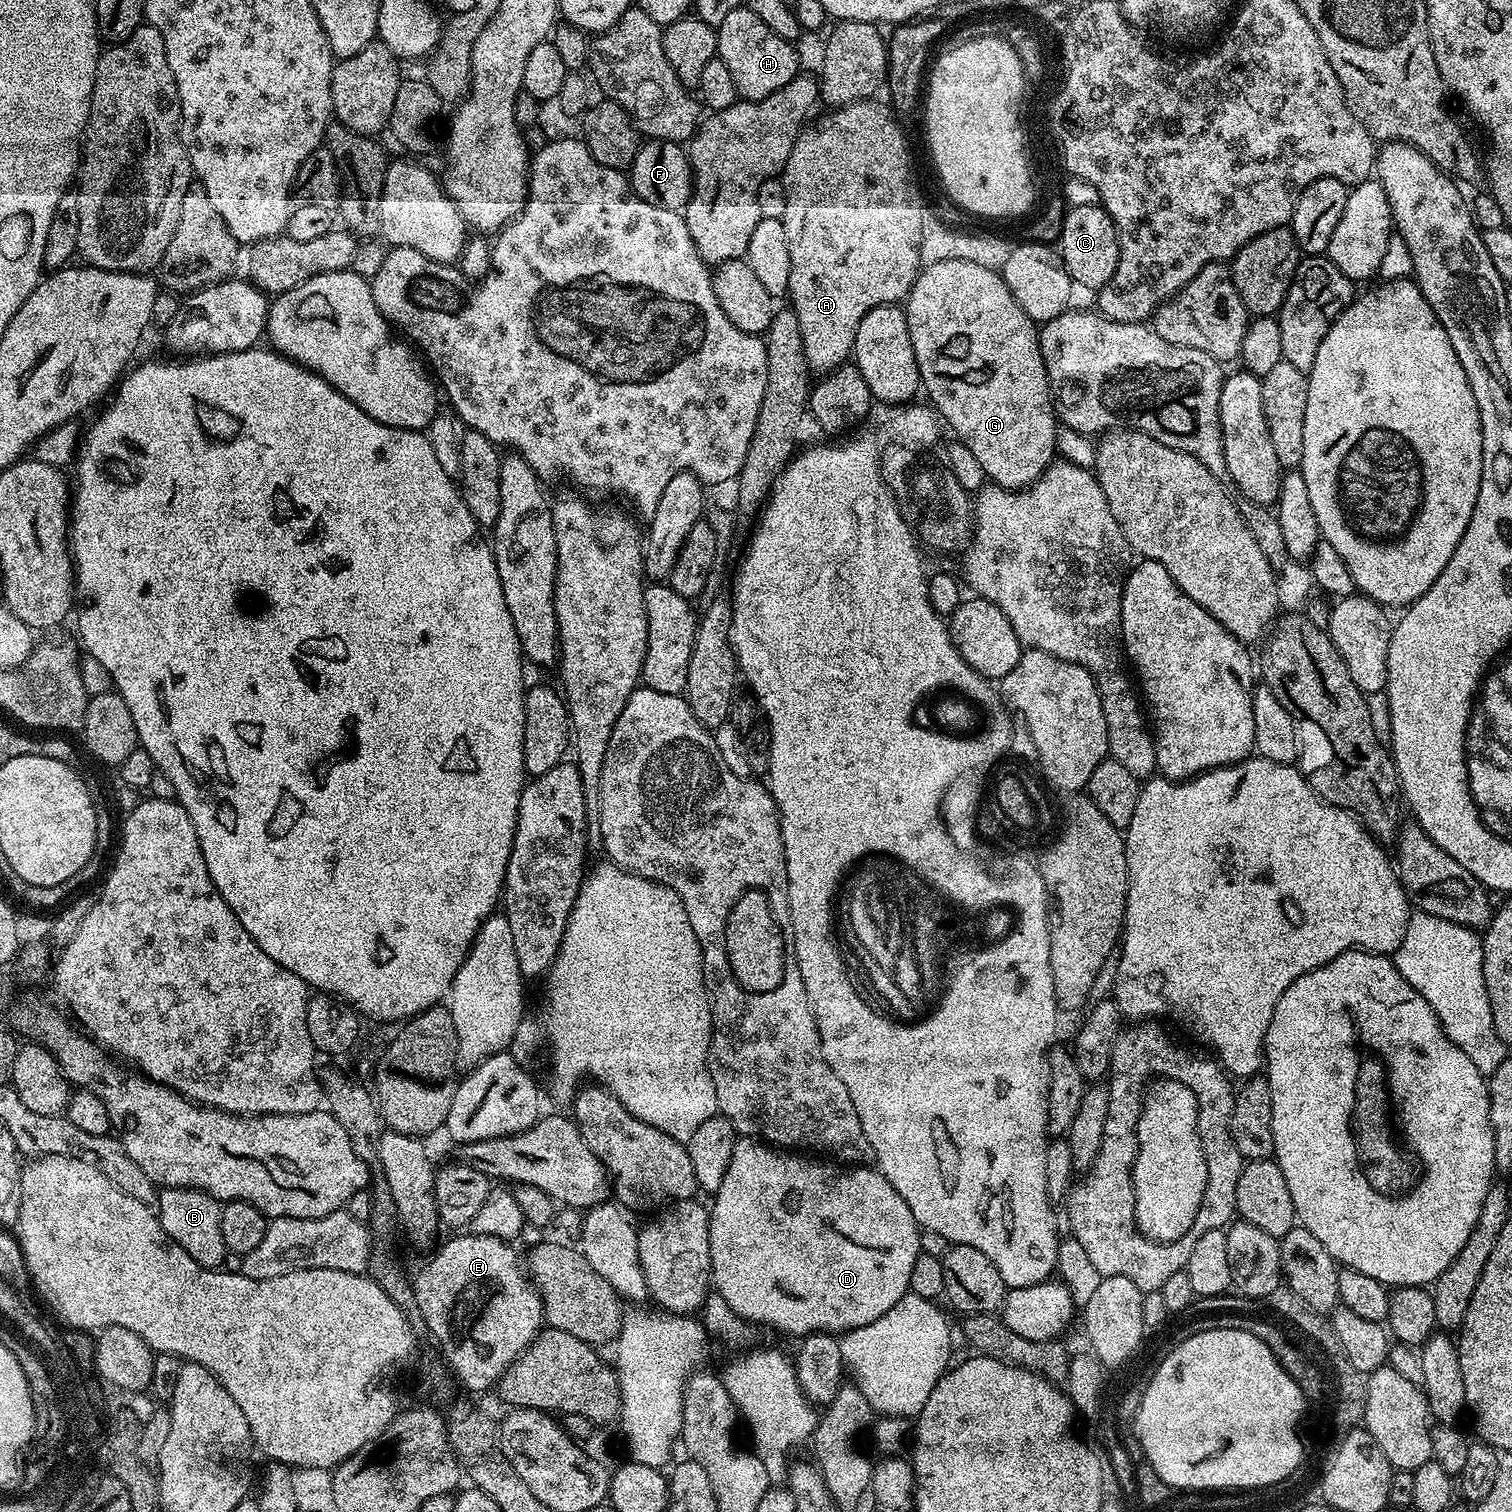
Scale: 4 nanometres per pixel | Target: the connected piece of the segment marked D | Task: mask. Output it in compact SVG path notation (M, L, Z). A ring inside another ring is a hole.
M741 1135L734 1146L726 1178L722 1178L722 1186L718 1186L713 1200L716 1201L713 1204L711 1202L709 1215L711 1283L714 1285L714 1291L726 1300L730 1310L753 1325L769 1324L780 1332L789 1332L790 1335L796 1336L795 1338L803 1338L814 1332L843 1334L862 1326L870 1326L870 1322L882 1318L882 1314L886 1314L886 1310L890 1310L894 1302L901 1300L910 1291L910 1274L914 1270L914 1262L921 1254L921 1227L916 1223L914 1214L902 1198L902 1194L898 1194L898 1190L894 1190L891 1182L875 1167L841 1166L824 1158L793 1154L783 1147L773 1146L755 1136Z

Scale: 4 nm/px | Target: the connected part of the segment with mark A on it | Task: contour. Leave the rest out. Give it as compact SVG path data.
M871 99L846 104L843 108L829 111L829 116L824 116L816 125L805 127L794 142L794 150L790 150L790 158L784 163L782 179L786 190L786 238L790 241L790 282L787 295L792 296L791 309L798 318L798 326L802 330L802 344L808 359L808 367L813 373L827 374L840 367L852 356L854 338L858 330L858 322L866 318L870 310L883 304L899 305L907 301L908 291L914 286L916 277L922 271L919 247L922 246L922 214L926 203L920 197L920 188L912 177L912 156L908 153L908 144L904 141L904 132L895 124L893 113L880 104L872 104Z

